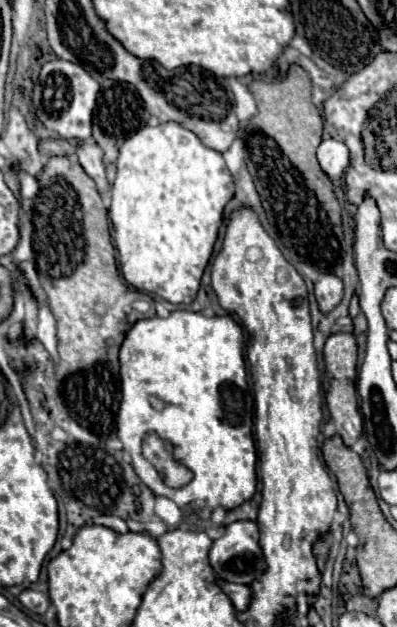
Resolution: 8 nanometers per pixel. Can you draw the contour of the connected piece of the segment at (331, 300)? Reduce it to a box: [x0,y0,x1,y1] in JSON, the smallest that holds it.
[315,272,343,312]

